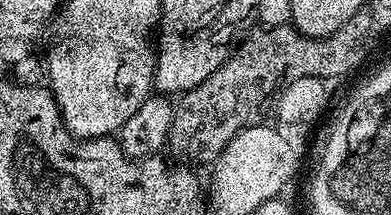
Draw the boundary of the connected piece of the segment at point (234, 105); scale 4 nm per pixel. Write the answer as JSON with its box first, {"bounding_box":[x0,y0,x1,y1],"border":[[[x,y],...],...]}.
{"bounding_box":[169,16,371,162],"border":[[[357,16],[346,31],[336,31],[332,36],[306,36],[301,34],[293,26],[281,28],[264,28],[252,31],[239,41],[231,57],[201,86],[182,93],[174,105],[175,113],[172,118],[172,126],[169,137],[169,148],[172,148],[179,156],[188,156],[191,160],[207,160],[213,162],[221,154],[222,148],[239,131],[247,127],[256,127],[264,123],[263,115],[267,112],[267,103],[278,97],[284,85],[297,82],[297,78],[306,76],[319,76],[322,80],[334,82],[338,76],[347,76],[363,59],[366,58],[368,44],[368,28],[371,28],[367,16]]]}

